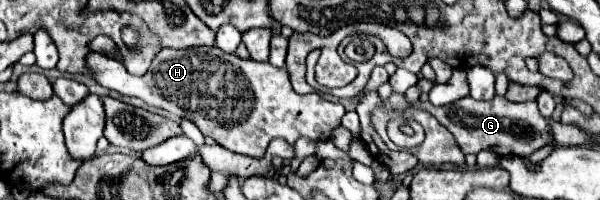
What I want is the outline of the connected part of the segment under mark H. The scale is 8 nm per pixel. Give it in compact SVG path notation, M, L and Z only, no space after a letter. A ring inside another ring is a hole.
M218 47L162 49L144 77L130 75L120 61L104 57L102 53L88 55L88 67L100 85L190 119L204 137L212 137L232 153L256 159L264 157L266 147L274 137L282 137L292 145L298 137L326 141L344 115L340 103L326 101L318 93L298 95L292 89L284 67L278 69L270 63L240 59Z

